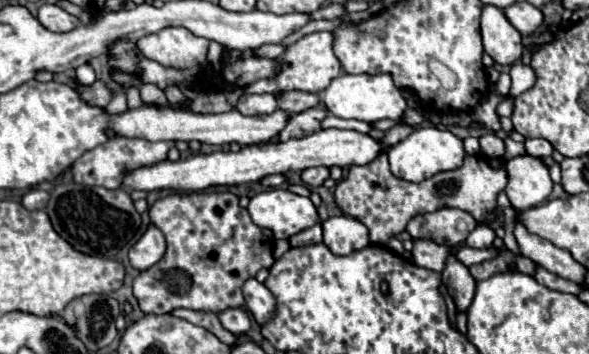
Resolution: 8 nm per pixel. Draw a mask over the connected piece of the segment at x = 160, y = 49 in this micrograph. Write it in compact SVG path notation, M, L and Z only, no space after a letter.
M169 26L137 42L137 50L149 60L173 68L195 68L207 58L207 38L199 38L181 26Z

